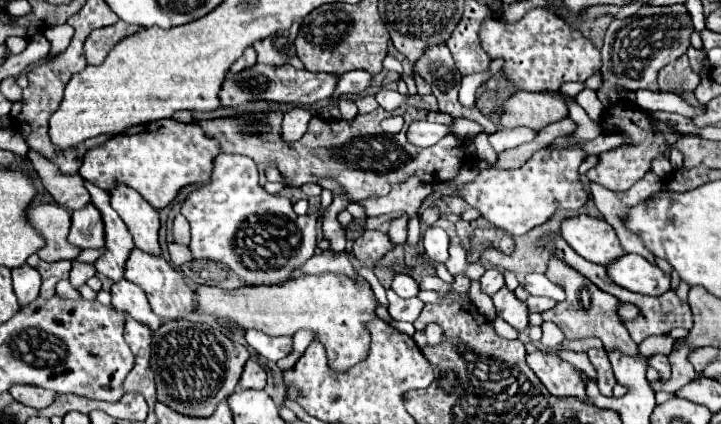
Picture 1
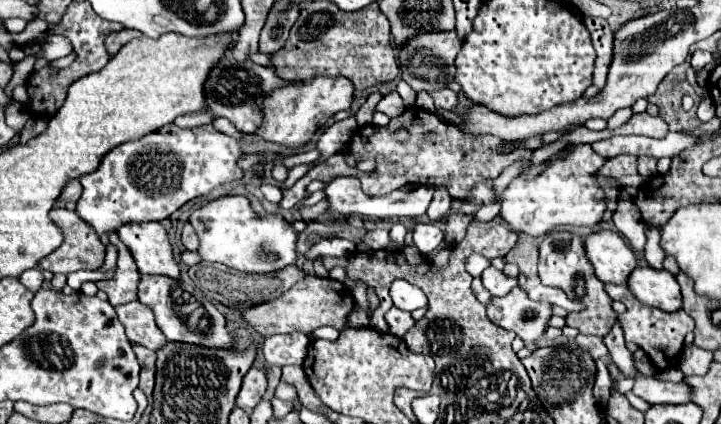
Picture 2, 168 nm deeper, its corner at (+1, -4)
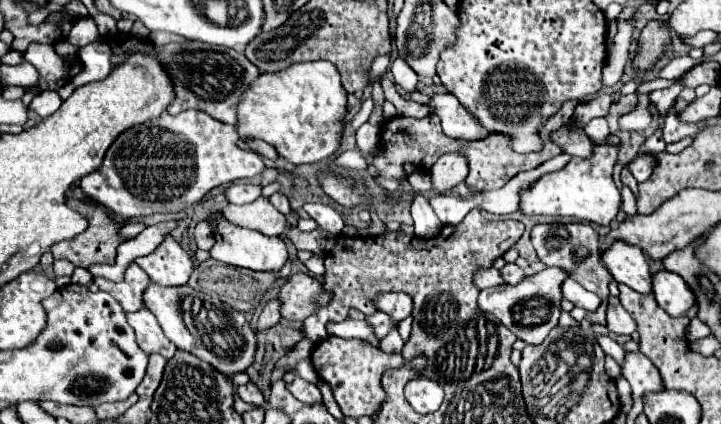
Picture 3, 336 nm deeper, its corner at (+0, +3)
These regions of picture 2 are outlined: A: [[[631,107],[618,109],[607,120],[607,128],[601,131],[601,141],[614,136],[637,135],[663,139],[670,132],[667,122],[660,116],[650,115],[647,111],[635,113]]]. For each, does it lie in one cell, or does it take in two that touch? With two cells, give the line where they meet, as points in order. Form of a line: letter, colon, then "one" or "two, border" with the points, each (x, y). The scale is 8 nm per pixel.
A: two, border (634, 114), (619, 126), (606, 128)

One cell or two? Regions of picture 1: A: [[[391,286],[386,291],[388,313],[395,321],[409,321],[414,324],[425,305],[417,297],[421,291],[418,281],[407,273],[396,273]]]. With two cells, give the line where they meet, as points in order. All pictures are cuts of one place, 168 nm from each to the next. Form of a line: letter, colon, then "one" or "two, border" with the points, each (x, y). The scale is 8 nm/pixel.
A: two, border (390, 288), (399, 296), (405, 298), (416, 296)

